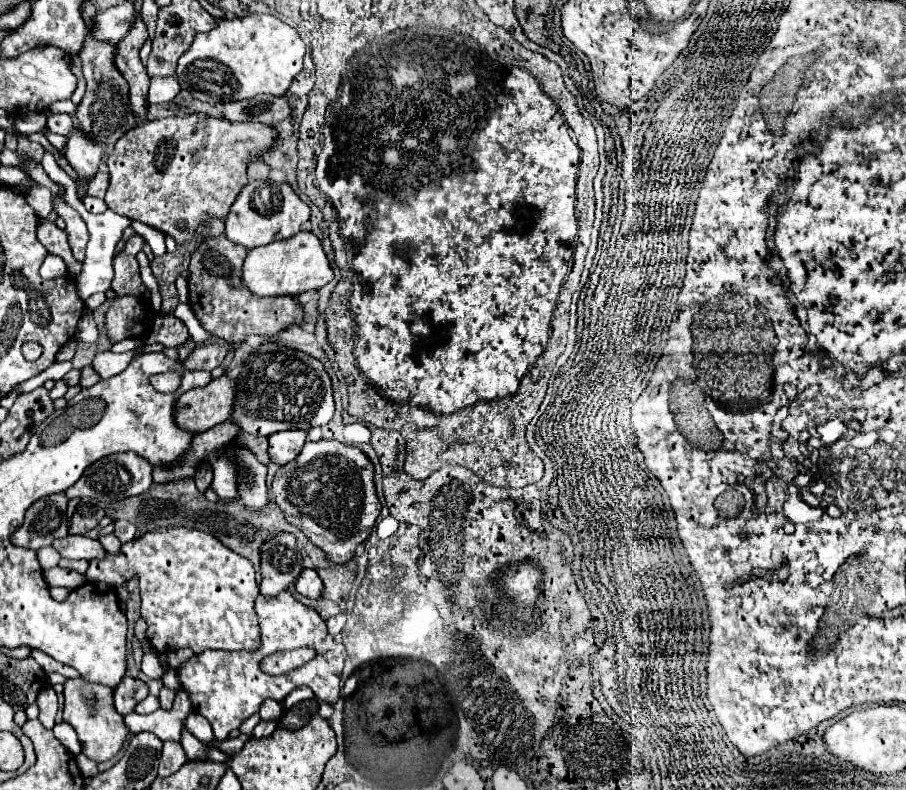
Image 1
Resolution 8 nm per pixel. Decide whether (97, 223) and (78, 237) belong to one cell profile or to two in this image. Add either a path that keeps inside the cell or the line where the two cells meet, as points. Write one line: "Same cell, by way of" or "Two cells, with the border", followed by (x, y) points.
Two cells, with the border (64, 196), (66, 201), (79, 212), (89, 231), (89, 241), (84, 255), (84, 262), (82, 263)

